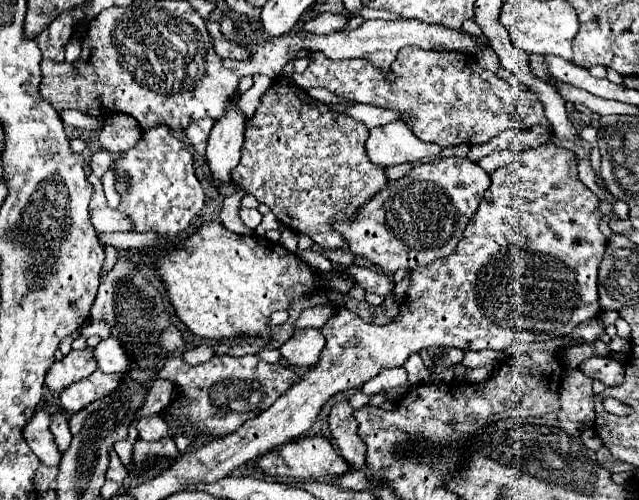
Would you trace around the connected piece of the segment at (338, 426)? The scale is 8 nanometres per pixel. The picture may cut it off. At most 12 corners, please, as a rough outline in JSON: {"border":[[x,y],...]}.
{"border":[[349,400],[333,406],[329,428],[353,468],[365,466],[365,444]]}

